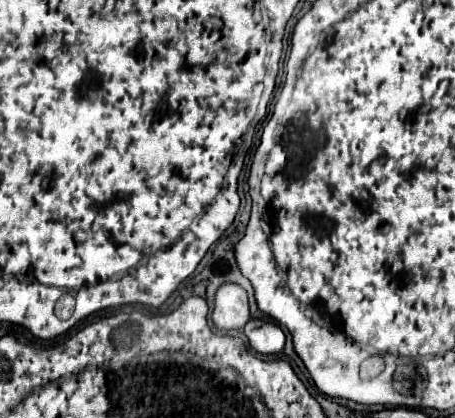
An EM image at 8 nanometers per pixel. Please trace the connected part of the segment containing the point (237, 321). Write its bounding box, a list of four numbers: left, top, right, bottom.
[211,283,251,331]

